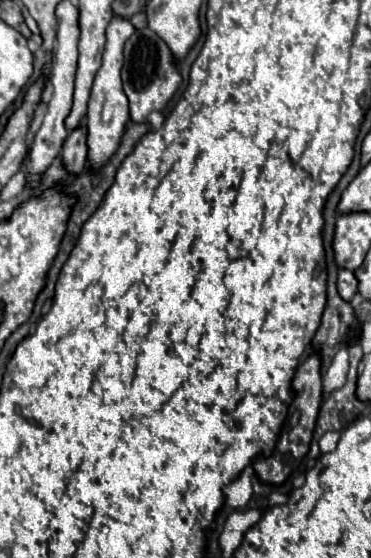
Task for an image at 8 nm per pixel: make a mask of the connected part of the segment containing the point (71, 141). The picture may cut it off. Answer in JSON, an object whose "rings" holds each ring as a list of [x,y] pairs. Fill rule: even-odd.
{"rings":[[[82,122],[66,138],[66,142],[62,146],[62,162],[64,162],[64,166],[68,170],[72,170],[74,174],[80,174],[80,170],[86,164],[86,154],[88,154],[88,146],[86,146],[86,124]]]}

